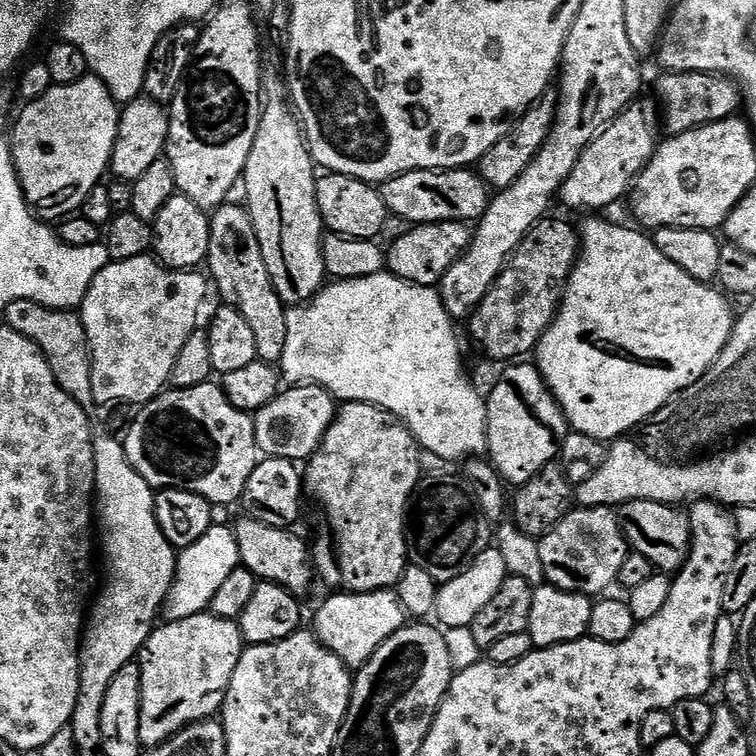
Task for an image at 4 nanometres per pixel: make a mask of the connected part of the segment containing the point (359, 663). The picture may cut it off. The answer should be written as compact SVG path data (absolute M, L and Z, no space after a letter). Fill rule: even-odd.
M340 590L316 612L314 631L318 639L326 645L350 670L359 670L376 653L378 646L386 642L388 636L406 624L406 613L399 595L395 591L350 592Z

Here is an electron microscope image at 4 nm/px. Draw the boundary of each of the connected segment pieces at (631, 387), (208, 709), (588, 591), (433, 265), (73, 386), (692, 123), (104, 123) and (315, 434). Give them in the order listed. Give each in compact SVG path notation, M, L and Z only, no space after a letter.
M588 218L584 225L579 225L580 254L574 266L574 270L568 279L568 285L564 287L564 297L560 299L560 309L552 320L552 325L546 330L546 334L540 339L534 349L534 363L540 369L542 378L548 383L548 389L554 394L554 398L560 403L564 417L568 420L571 431L590 434L590 438L611 442L637 428L649 420L662 406L666 406L679 392L686 390L698 378L710 370L710 366L722 354L726 342L732 333L734 323L734 311L728 303L729 297L719 287L711 283L696 280L682 266L674 266L662 250L658 250L655 239L635 227L623 228L620 224L611 224L608 220L596 220L600 218Z
M211 611L153 628L138 657L142 674L141 745L157 748L188 724L215 717L224 705L224 691L234 678L234 666L238 666L245 647L239 623L218 618Z
M581 508L568 513L558 526L550 529L545 536L539 537L540 553L542 554L542 570L544 579L555 588L561 588L567 592L582 592L585 596L599 597L613 583L619 581L622 562L628 556L630 545L624 538L624 532L620 528L620 517L610 508Z
M447 220L446 222L434 222L433 224L417 224L412 227L408 234L402 236L402 238L398 238L396 241L389 243L386 248L386 268L390 273L393 272L393 277L396 280L405 280L406 282L410 282L411 284L417 284L418 286L426 286L427 288L431 288L433 286L439 285L440 279L444 277L446 274L446 270L450 270L450 266L454 266L454 262L458 262L458 258L462 258L462 254L467 250L470 246L470 242L472 241L473 229L469 227L465 221L462 220Z
M19 300L10 302L10 306L2 309L3 323L7 327L18 330L26 338L38 346L38 350L46 358L58 386L66 390L66 394L84 398L92 391L92 353L88 351L88 339L84 324L80 320L79 311L67 308L47 308L38 302Z
M670 72L661 75L656 84L656 100L660 103L662 120L668 123L668 132L677 136L719 120L737 115L742 104L742 93L736 81L710 72Z
M87 74L73 84L57 84L49 88L46 94L42 94L42 98L27 101L23 107L21 112L19 109L11 125L13 128L10 143L12 160L16 163L16 177L20 180L24 199L41 213L75 213L83 205L90 190L94 190L94 186L105 179L104 172L106 176L109 171L120 125L121 109L118 107L118 101L108 93L108 87L97 76Z
M298 384L285 387L254 414L254 438L265 457L274 460L307 462L320 449L326 430L336 417L338 401L322 386Z

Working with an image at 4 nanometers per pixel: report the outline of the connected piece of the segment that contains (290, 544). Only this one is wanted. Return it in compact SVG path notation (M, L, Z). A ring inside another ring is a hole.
M251 518L243 519L234 524L241 565L249 568L261 581L281 584L297 597L304 598L304 595L308 592L308 587L314 584L314 572L310 567L309 545L303 544L295 536L295 531L266 526Z

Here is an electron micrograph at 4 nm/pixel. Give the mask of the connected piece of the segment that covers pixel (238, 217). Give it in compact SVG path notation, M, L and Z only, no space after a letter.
M225 202L211 209L208 217L210 250L206 272L215 291L216 288L220 291L220 296L224 299L221 301L227 307L238 310L242 318L246 318L258 346L256 359L263 364L276 366L286 350L288 308L284 299L274 290L274 282L270 282L270 272L266 270L266 260L262 258L262 250L258 246L258 238L247 207L243 203L232 203Z

